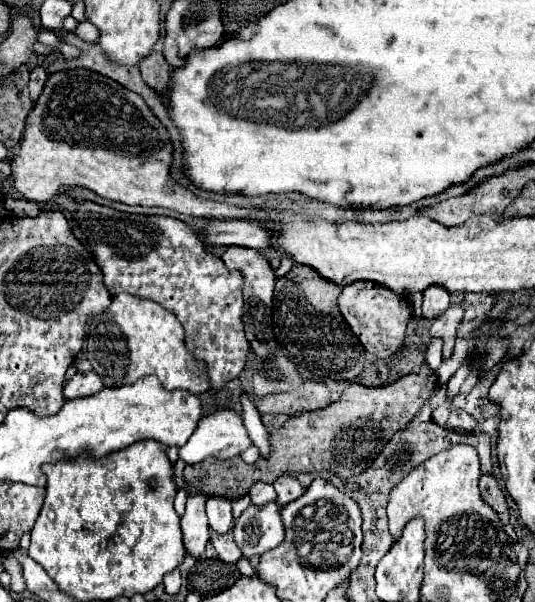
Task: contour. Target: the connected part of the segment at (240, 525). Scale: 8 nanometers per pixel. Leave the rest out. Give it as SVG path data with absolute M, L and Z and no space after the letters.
M276 501L266 503L264 507L250 505L236 521L232 533L244 557L262 555L272 547L278 547L284 539L280 505Z

